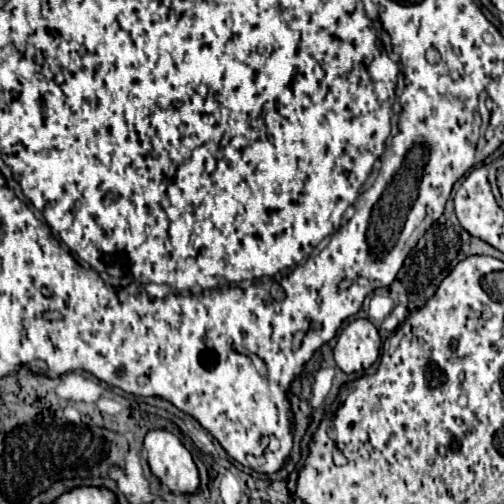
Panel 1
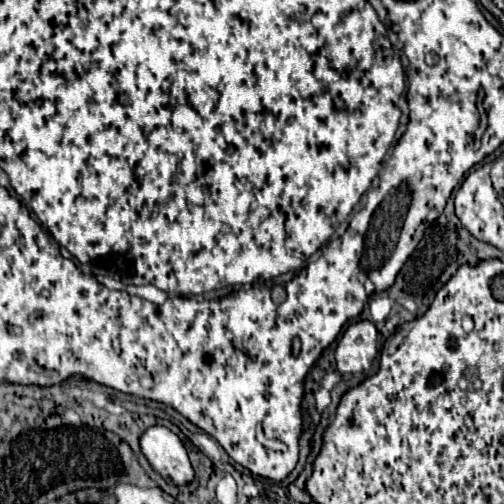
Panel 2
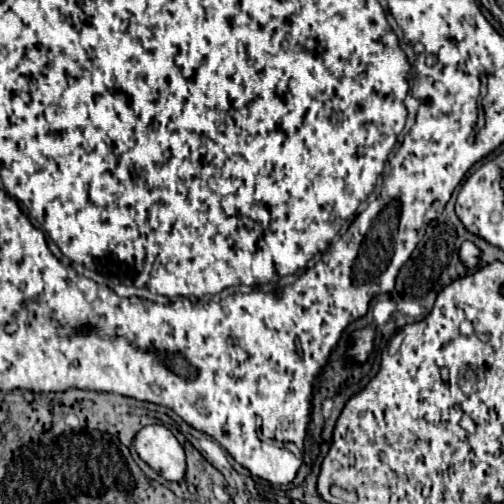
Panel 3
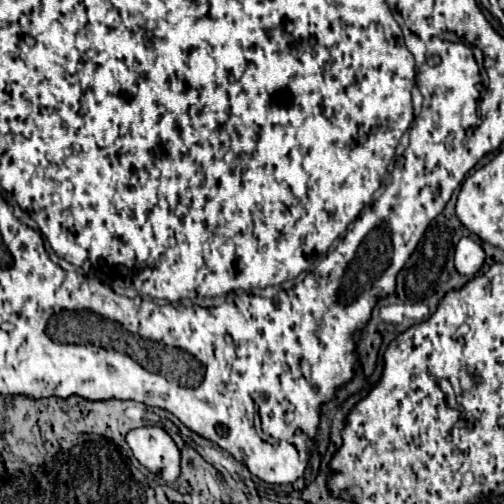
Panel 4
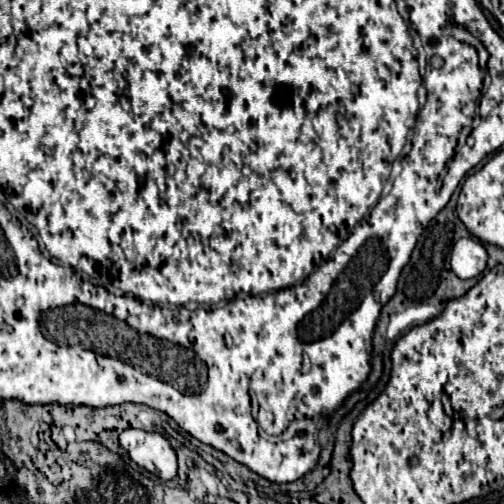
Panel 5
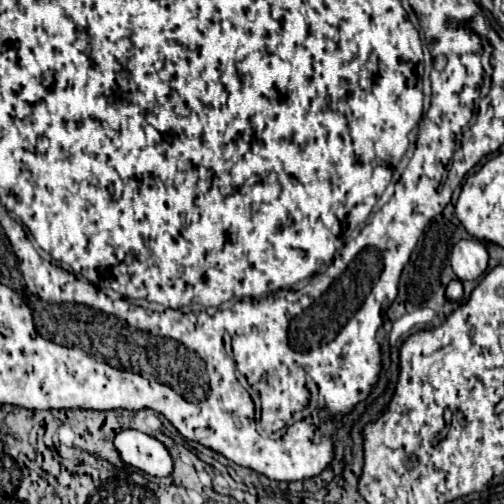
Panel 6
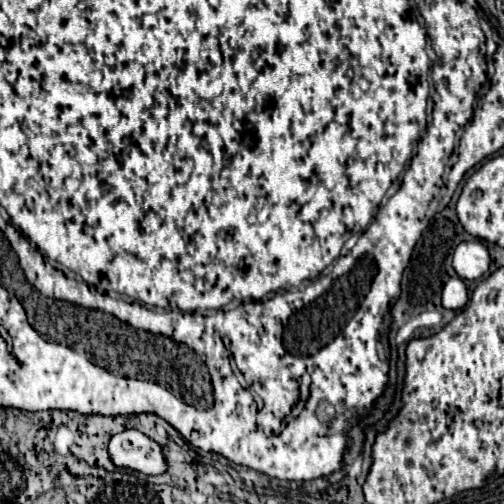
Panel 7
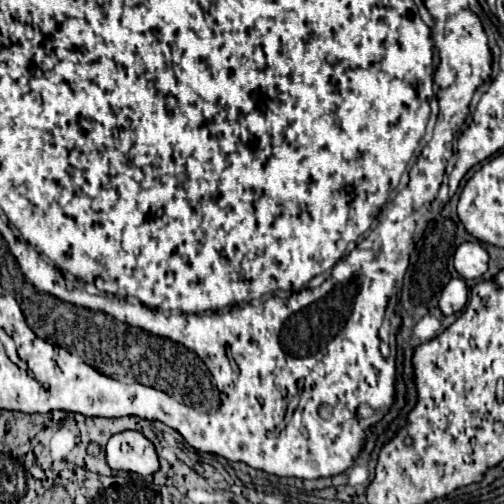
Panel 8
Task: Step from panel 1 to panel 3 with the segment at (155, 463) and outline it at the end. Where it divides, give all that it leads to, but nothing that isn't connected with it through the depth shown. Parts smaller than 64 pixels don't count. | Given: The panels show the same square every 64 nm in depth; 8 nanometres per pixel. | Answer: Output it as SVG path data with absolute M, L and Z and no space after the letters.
M160 424L142 428L134 440L136 452L162 478L182 482L186 476L186 454L176 436Z

